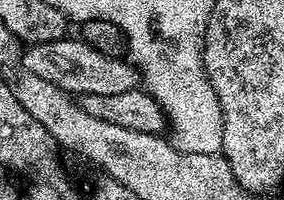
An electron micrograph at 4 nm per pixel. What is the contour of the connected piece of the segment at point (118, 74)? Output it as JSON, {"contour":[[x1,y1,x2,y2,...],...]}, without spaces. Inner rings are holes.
{"contour":[[66,36,51,44,26,45,24,51,27,68,31,68,35,76,51,80,51,84,74,96,116,96,119,92,131,92,139,86,139,71,132,61,103,56,103,52,95,52,95,48,91,48,77,36]]}

